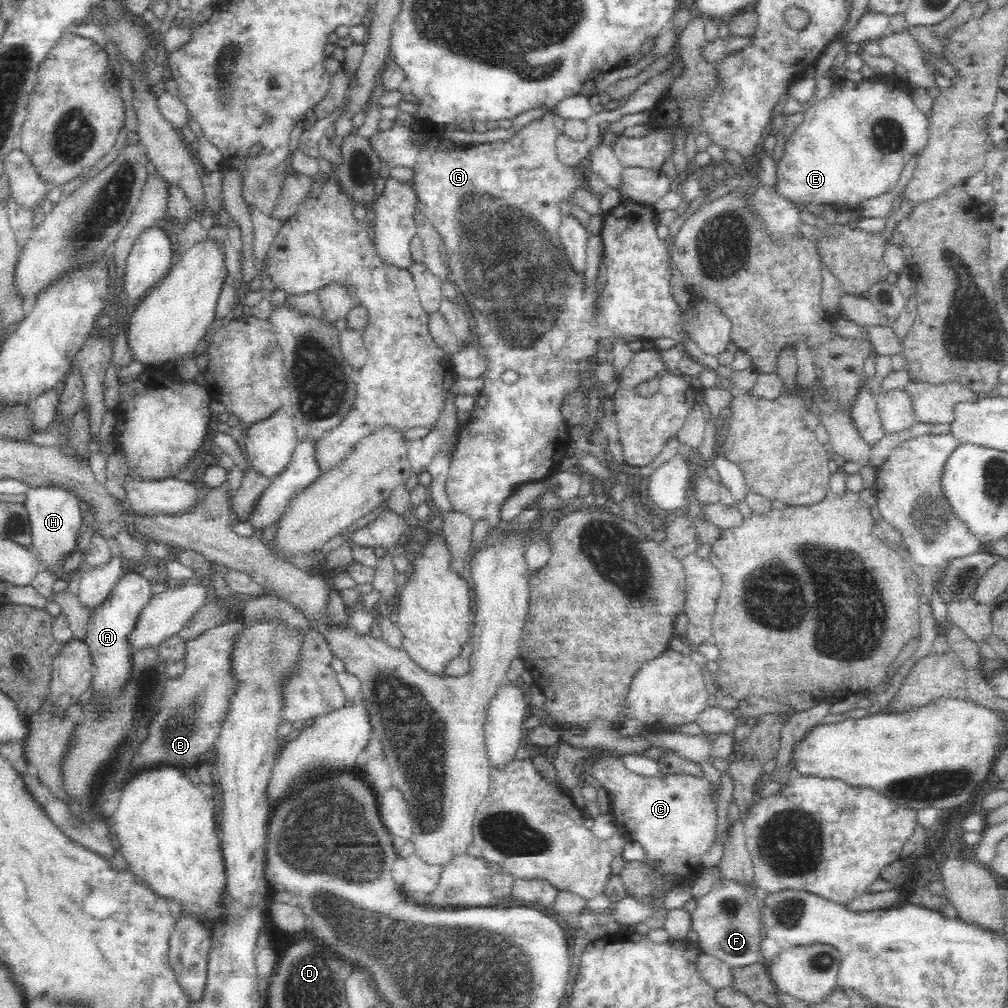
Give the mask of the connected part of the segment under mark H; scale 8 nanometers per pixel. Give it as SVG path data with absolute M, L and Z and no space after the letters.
M30 488L25 493L23 502L29 516L29 529L37 570L50 574L50 578L60 579L65 576L64 562L72 552L77 550L79 526L83 520L80 509L80 498L61 488Z

